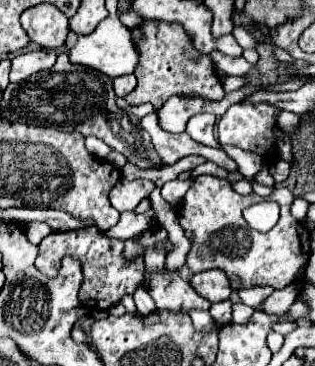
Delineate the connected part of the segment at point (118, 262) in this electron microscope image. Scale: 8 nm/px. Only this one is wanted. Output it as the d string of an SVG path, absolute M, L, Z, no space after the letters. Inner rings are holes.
M95 226L49 234L39 244L39 256L35 260L35 266L39 268L39 272L43 272L47 276L57 276L63 256L75 256L81 262L83 284L79 288L79 300L87 308L107 310L109 306L117 304L125 294L133 294L139 286L145 284L143 260L141 262L125 260L123 258L123 242L115 240L115 238L111 240Z

